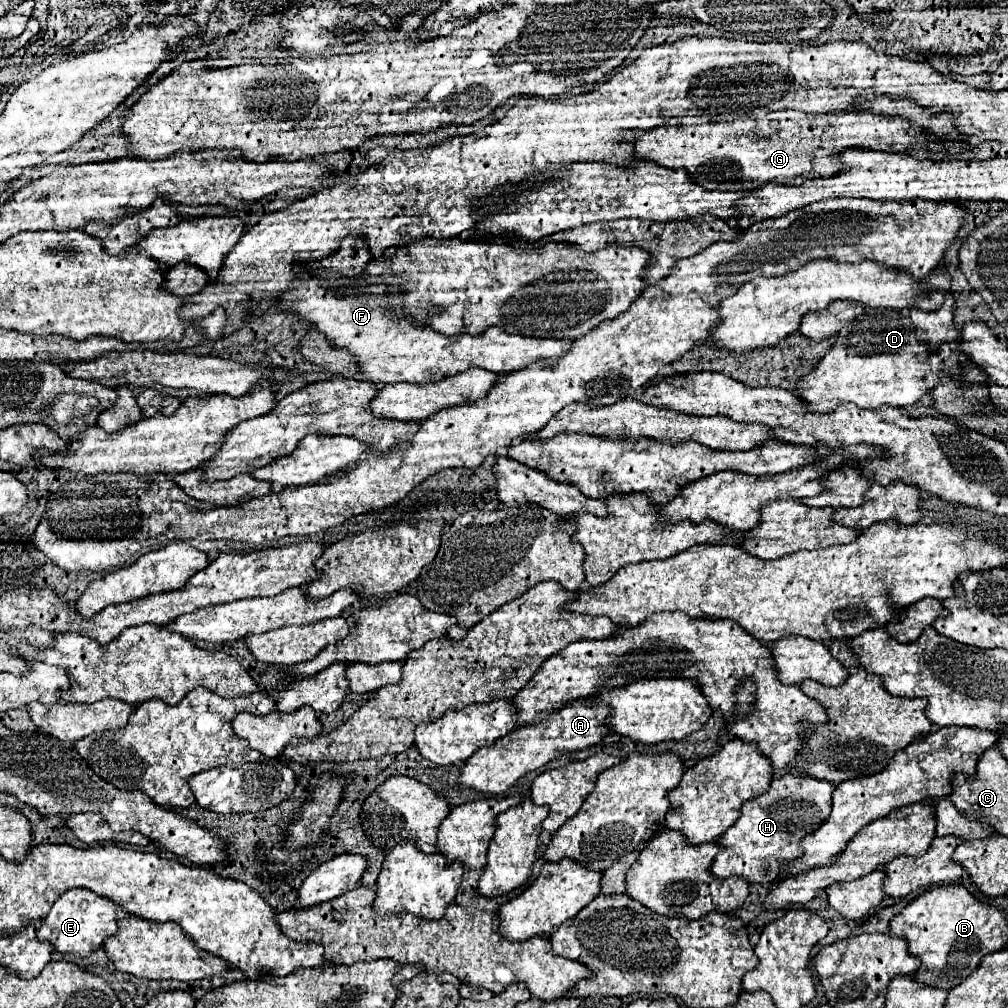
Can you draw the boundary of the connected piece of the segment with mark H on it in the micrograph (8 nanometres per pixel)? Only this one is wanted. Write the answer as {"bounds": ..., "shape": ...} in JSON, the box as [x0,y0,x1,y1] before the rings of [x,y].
{"bounds":[711,776,833,886],"shape":[[[781,776],[775,778],[769,792],[747,800],[741,808],[741,818],[733,828],[721,836],[723,844],[711,870],[717,878],[743,876],[753,884],[771,886],[783,872],[787,860],[801,856],[799,842],[803,836],[813,834],[831,812],[833,784],[809,776]]]}

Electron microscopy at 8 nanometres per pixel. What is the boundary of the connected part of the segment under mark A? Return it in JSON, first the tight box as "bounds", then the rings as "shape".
{"bounds":[459,700,611,794],"shape":[[[575,700],[563,706],[559,712],[551,714],[545,722],[517,728],[509,732],[505,738],[497,740],[493,746],[477,750],[461,768],[459,784],[465,784],[469,788],[475,788],[477,792],[487,794],[503,794],[507,788],[511,788],[523,774],[533,772],[541,768],[543,764],[575,750],[585,750],[603,740],[603,736],[609,732],[607,718],[611,714],[611,708],[607,704],[591,704],[587,700]]]}

